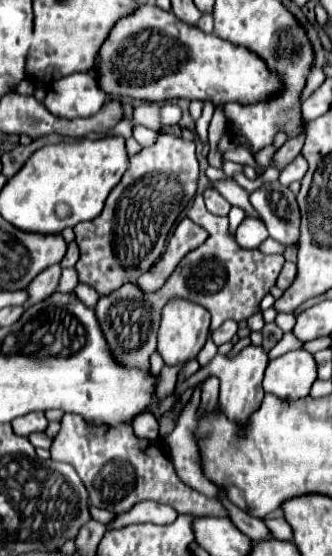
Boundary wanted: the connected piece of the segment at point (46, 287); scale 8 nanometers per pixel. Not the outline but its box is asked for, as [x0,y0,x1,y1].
[25,264,61,308]

